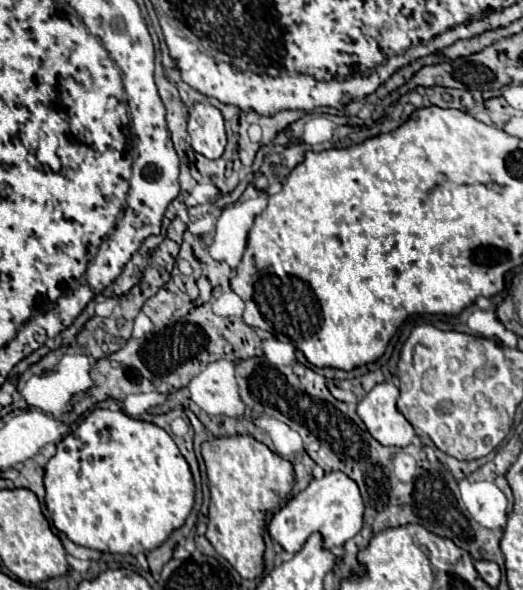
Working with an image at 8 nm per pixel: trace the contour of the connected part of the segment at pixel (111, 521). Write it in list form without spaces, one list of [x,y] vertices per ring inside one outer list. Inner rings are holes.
[[[109,409],[91,411],[71,435],[57,443],[57,453],[45,467],[45,489],[45,503],[53,525],[75,545],[101,553],[137,555],[157,549],[175,529],[183,527],[195,503],[195,485],[189,465],[171,435],[153,423]]]

